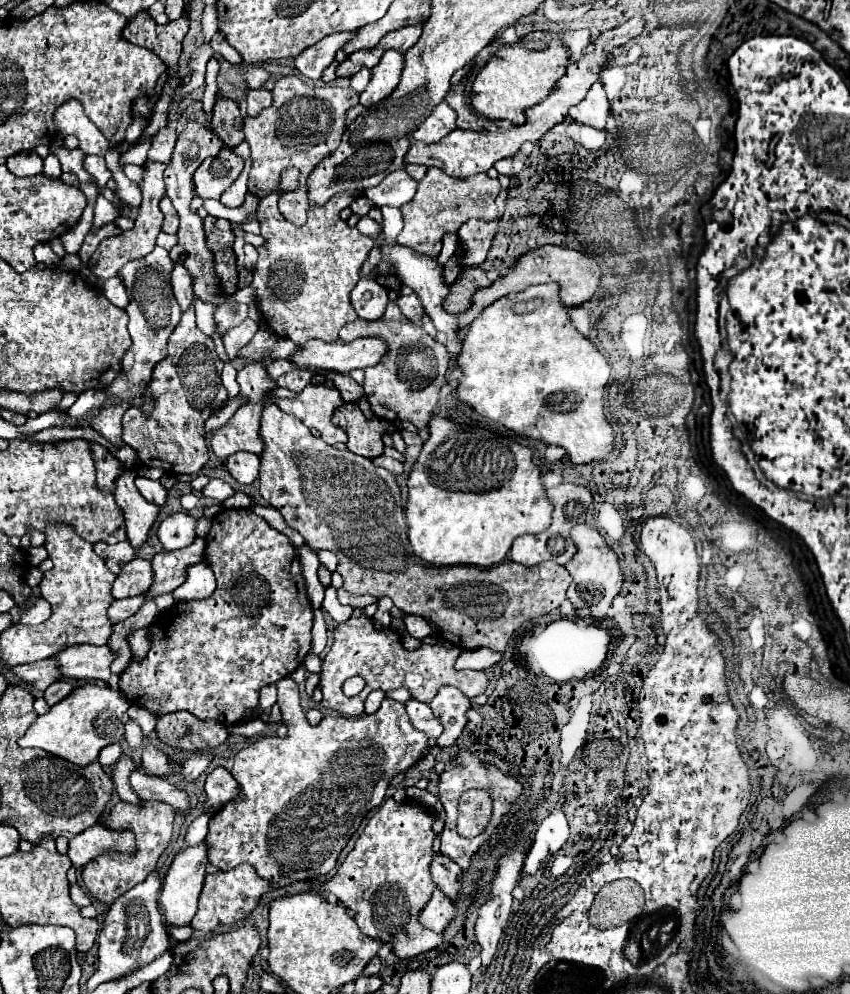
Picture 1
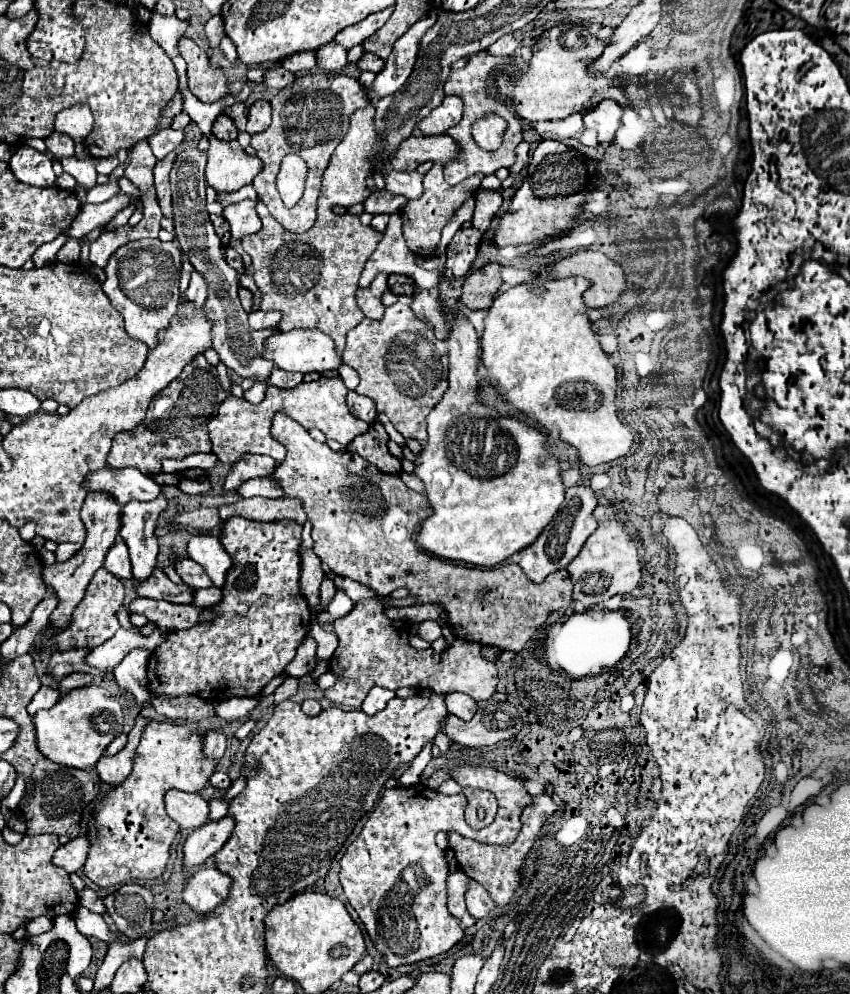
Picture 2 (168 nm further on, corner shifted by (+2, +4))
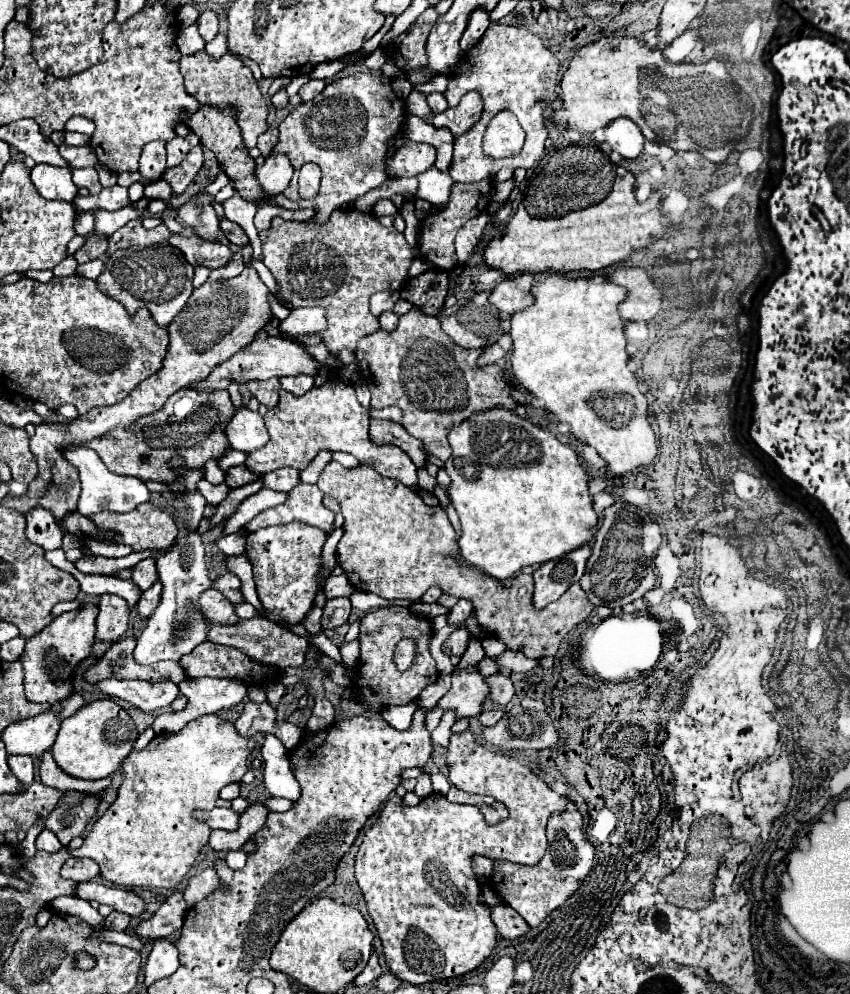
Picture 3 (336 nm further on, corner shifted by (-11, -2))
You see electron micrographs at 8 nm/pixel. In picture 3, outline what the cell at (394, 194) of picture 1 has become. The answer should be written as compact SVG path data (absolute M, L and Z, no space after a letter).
M430 166L428 172L422 172L418 176L420 188L418 188L418 198L428 200L432 206L442 206L448 202L454 180L450 178L448 172L440 172L436 166Z

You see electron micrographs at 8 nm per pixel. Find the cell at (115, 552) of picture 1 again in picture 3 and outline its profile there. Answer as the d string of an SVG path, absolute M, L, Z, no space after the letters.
M146 558L142 562L138 562L134 566L134 572L132 572L132 582L144 592L148 588L152 588L156 582L158 582L158 576L156 576L156 560L154 558Z

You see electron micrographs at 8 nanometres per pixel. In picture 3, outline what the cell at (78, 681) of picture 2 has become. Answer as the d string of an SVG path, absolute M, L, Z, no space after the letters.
M104 680L98 688L114 698L126 700L132 706L152 712L158 708L168 708L180 694L178 686L172 682L146 682L146 680Z

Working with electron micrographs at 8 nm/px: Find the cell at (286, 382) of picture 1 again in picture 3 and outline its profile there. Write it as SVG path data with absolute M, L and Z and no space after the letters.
M298 374L298 376L284 376L280 378L280 384L284 390L292 392L294 396L302 396L314 386L314 376L310 374Z

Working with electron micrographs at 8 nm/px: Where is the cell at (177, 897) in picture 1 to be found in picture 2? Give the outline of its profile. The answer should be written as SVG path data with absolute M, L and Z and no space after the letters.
M221 818L217 822L207 822L201 828L193 830L183 844L183 886L189 882L189 872L207 862L215 852L221 850L223 842L231 836L231 818Z

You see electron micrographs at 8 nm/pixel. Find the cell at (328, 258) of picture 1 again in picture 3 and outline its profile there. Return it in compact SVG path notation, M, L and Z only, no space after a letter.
M336 208L328 224L314 222L294 222L284 220L280 216L272 218L270 228L260 232L262 240L262 262L272 272L278 282L278 298L296 306L322 306L328 312L328 330L320 332L324 344L332 354L340 348L356 350L356 344L362 336L368 336L380 328L378 320L370 314L368 302L376 292L396 292L408 280L408 270L414 260L412 248L408 248L404 236L396 228L384 228L376 216L358 212L358 210L342 210Z

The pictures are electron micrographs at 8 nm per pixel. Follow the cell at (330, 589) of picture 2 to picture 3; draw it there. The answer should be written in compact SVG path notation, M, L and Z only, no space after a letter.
M332 598L324 606L322 614L322 628L338 628L348 622L350 616L350 600L348 598Z

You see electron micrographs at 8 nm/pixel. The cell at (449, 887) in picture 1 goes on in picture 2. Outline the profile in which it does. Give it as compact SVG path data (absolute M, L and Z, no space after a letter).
M475 880L467 882L465 902L467 902L467 912L477 920L487 918L497 908L497 904L487 894L487 890L483 890L483 886L479 882L475 882Z

